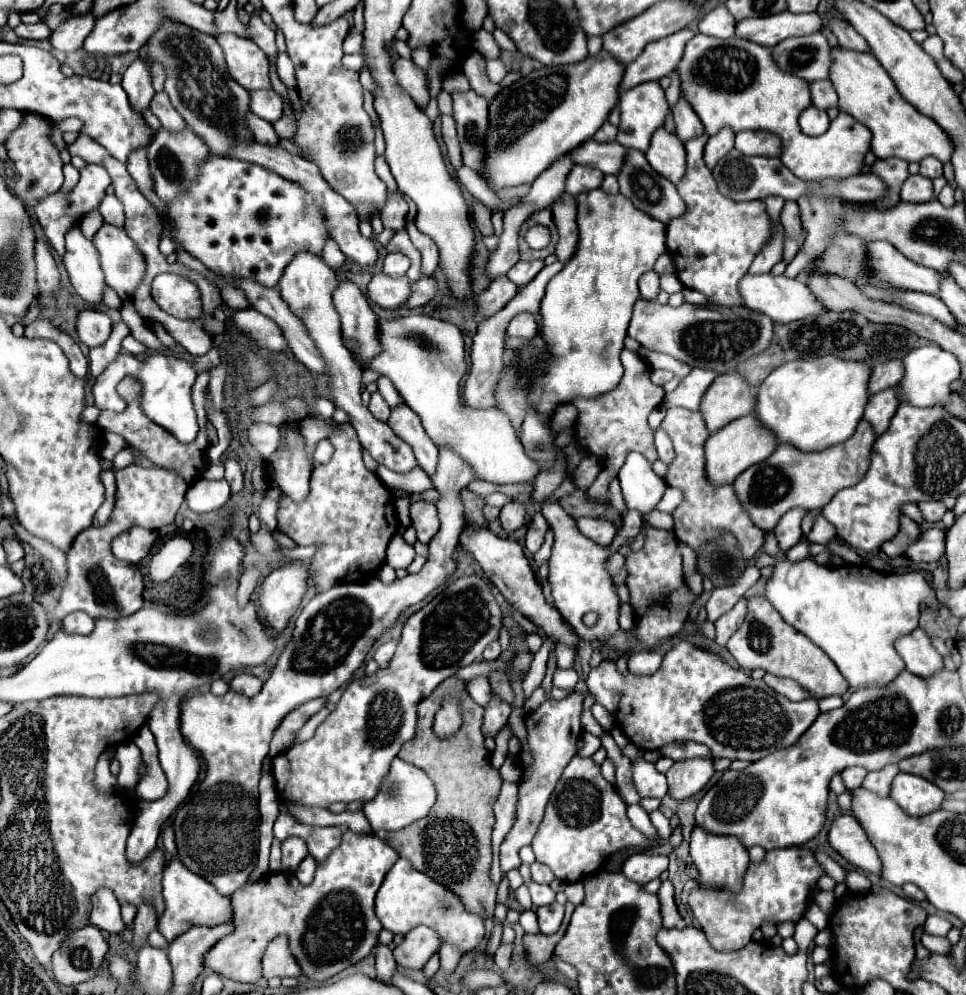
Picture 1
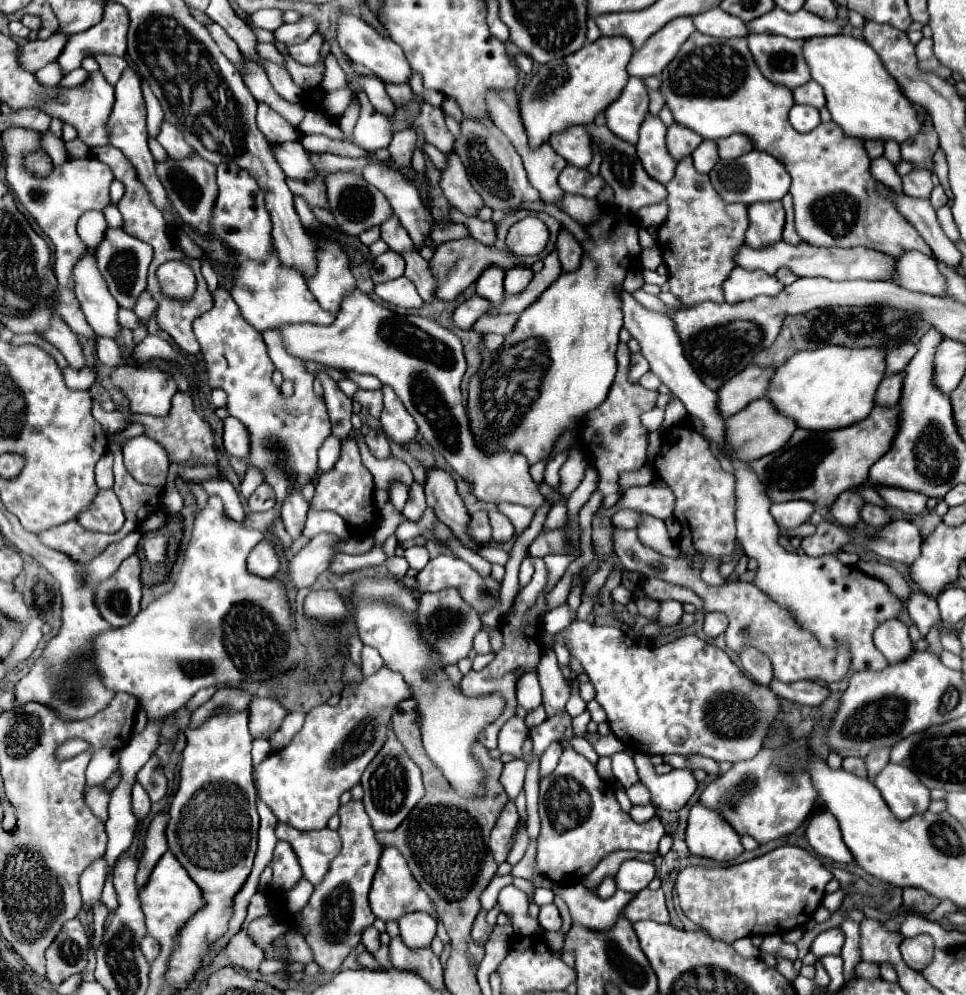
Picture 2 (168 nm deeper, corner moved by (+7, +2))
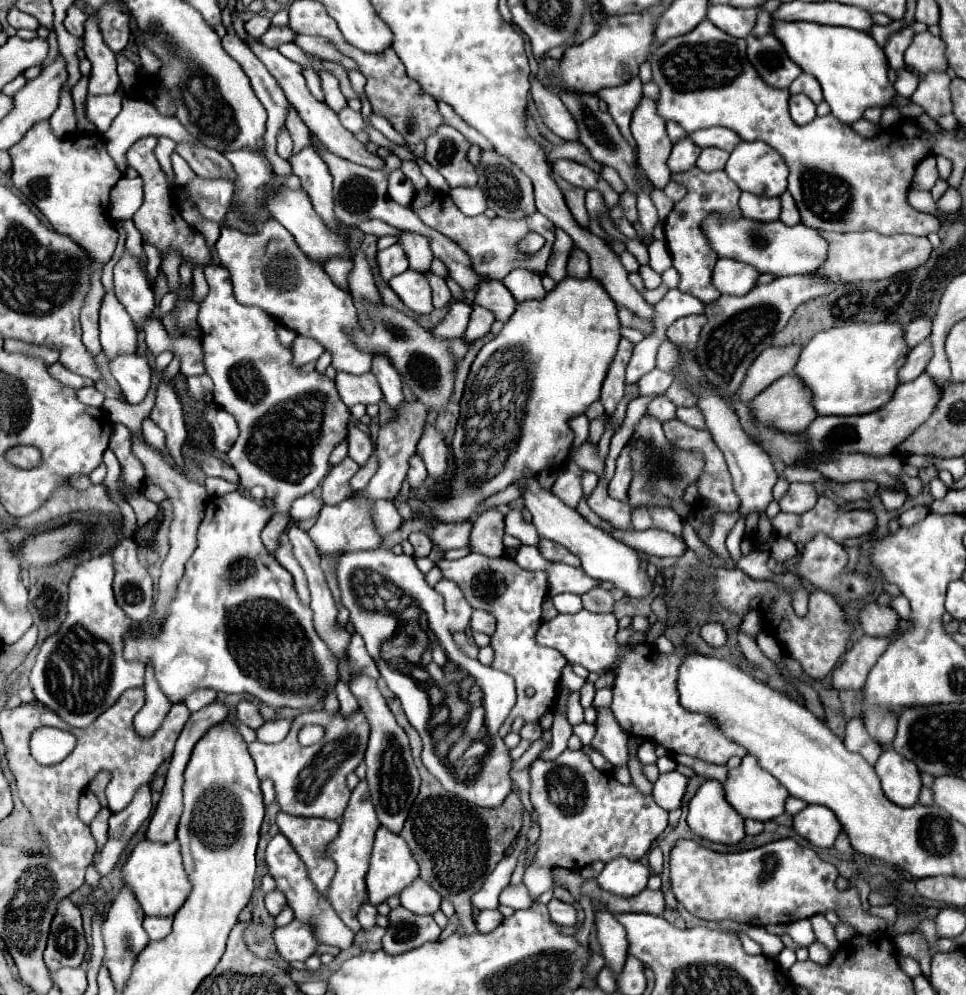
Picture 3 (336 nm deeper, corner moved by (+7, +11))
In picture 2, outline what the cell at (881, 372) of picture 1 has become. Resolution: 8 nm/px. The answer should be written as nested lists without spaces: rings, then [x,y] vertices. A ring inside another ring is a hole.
[[[907,343],[907,345],[901,345],[897,349],[891,349],[887,353],[887,375],[905,371],[907,361],[911,361],[911,357],[915,355],[915,349],[917,349],[917,345],[913,345],[913,343]]]

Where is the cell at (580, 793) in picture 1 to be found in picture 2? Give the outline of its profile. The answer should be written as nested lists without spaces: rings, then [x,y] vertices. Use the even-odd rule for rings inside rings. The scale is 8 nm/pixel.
[[[565,749],[557,769],[539,781],[539,817],[541,833],[537,839],[537,873],[559,883],[575,885],[591,873],[597,863],[619,849],[655,853],[665,827],[659,817],[635,823],[597,775],[595,767],[573,749]]]

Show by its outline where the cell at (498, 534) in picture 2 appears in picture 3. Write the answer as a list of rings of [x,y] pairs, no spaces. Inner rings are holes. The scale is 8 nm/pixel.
[[[491,508],[483,514],[479,514],[473,522],[473,532],[471,532],[471,550],[479,552],[489,558],[499,558],[503,556],[503,528],[505,528],[505,516]]]

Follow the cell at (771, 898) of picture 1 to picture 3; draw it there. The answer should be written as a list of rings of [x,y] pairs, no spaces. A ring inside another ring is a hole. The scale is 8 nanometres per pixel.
[[[783,838],[739,854],[717,854],[691,840],[681,840],[671,850],[671,888],[675,898],[697,918],[733,920],[739,924],[767,926],[791,924],[827,910],[835,910],[859,934],[885,932],[887,920],[867,914],[861,908],[859,892],[841,894],[835,888],[837,868],[823,862],[811,848]]]

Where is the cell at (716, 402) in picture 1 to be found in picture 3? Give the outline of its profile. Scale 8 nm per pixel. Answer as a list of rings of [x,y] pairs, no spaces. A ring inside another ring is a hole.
[[[769,346],[749,366],[745,380],[741,382],[737,396],[741,402],[751,402],[761,390],[765,390],[777,378],[791,374],[795,360],[799,358],[801,346]]]

